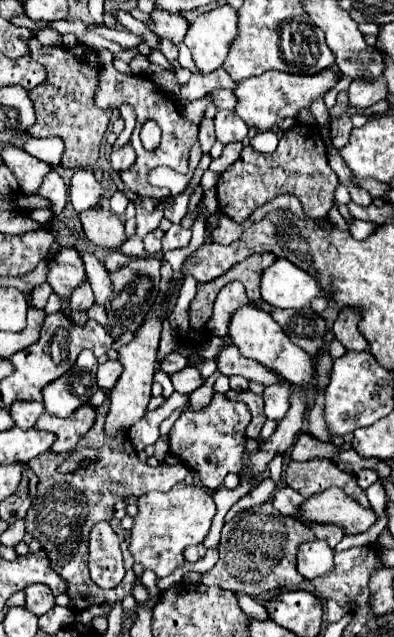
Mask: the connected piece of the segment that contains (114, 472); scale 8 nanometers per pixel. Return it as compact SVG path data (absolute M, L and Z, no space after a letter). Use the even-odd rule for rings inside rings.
M109 398L97 408L97 422L95 426L83 436L79 442L79 448L95 448L101 454L101 462L91 464L87 470L79 470L77 474L59 474L57 466L63 462L63 454L55 452L43 452L35 460L31 460L27 466L37 474L39 484L37 484L37 496L33 500L33 506L29 508L25 522L27 522L27 532L39 540L41 548L45 550L51 568L63 576L67 582L67 594L69 594L69 606L73 612L85 610L91 604L113 604L123 600L125 596L131 594L131 586L135 580L135 572L131 570L133 558L127 552L129 548L129 534L121 528L121 522L113 518L113 506L119 500L125 500L127 496L143 496L151 490L157 492L167 492L171 490L177 482L185 480L189 470L185 464L175 464L175 466L147 466L137 460L137 452L131 446L131 440L127 438L125 432L117 432L113 438L105 434L105 416L109 412ZM107 520L111 522L115 534L121 538L121 550L123 550L123 560L125 560L125 578L119 586L111 590L103 590L97 584L91 582L89 570L87 570L87 554L89 554L89 532L91 528L99 522Z

